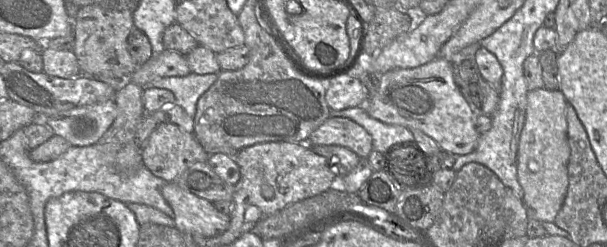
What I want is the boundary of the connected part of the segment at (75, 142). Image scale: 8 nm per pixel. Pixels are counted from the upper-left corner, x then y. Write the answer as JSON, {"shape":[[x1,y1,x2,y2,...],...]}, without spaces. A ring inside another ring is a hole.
{"shape":[[113,100,75,107,49,116,45,124,72,146,96,144,116,118]]}

